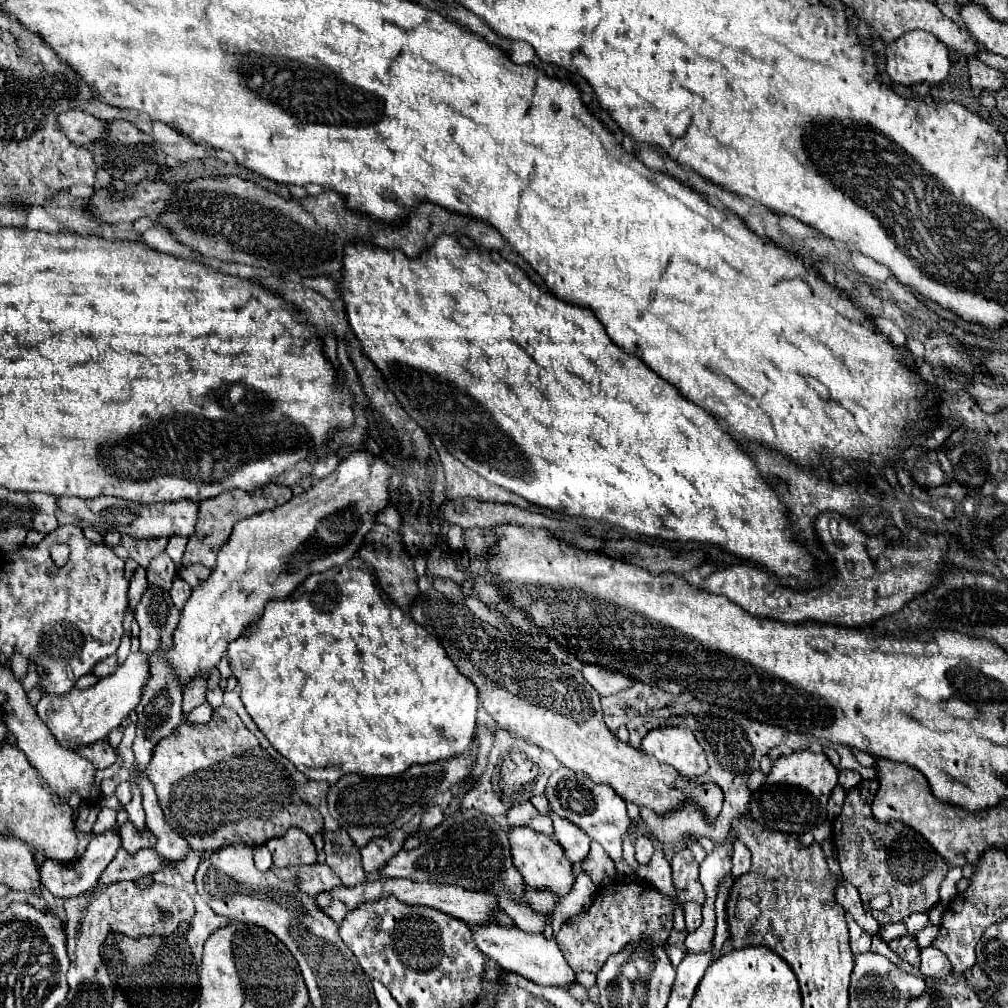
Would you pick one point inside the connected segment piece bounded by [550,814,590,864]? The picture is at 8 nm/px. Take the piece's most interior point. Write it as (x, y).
(574, 842)

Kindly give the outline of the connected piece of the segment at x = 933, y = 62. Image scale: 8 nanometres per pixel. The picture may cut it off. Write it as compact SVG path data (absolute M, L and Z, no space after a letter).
M912 30L886 46L886 72L896 84L902 86L914 86L918 82L938 84L948 76L948 70L950 70L948 48L942 42L938 42L938 38L934 38L934 34L930 32Z

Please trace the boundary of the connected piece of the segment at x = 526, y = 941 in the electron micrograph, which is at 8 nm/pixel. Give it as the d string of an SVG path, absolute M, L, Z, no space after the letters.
M498 924L474 926L472 936L474 936L476 946L486 956L496 960L508 972L516 972L516 974L532 980L534 984L540 984L540 986L568 988L568 986L576 984L576 972L568 966L568 962L562 956L554 938L546 938L544 934L522 932L518 928L504 928L504 926L498 926Z

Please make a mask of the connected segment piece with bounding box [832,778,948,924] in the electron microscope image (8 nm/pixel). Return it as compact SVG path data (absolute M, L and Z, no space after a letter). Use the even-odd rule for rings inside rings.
M862 780L848 790L842 814L836 816L832 838L838 854L842 874L852 886L858 888L864 908L880 922L900 922L914 912L928 912L938 902L940 882L948 872L946 860L910 826L904 822L878 822L870 810L878 780ZM888 894L890 906L886 910L874 910L870 900L874 896Z

